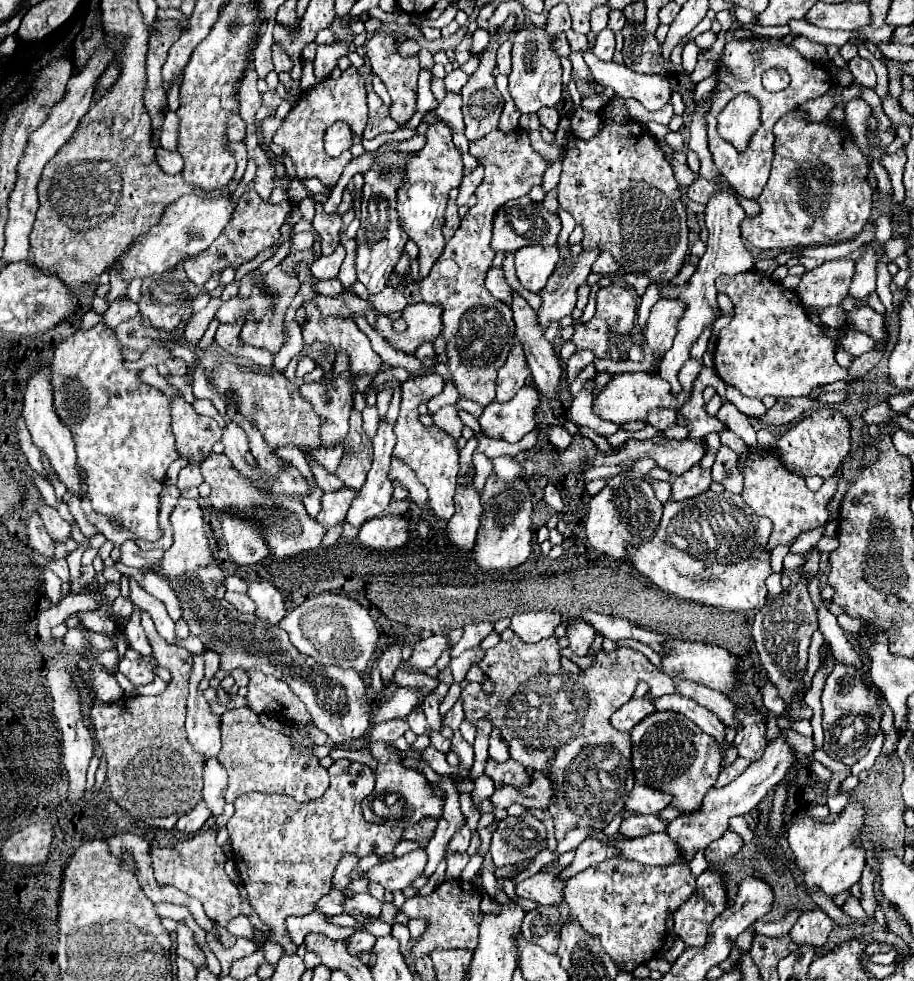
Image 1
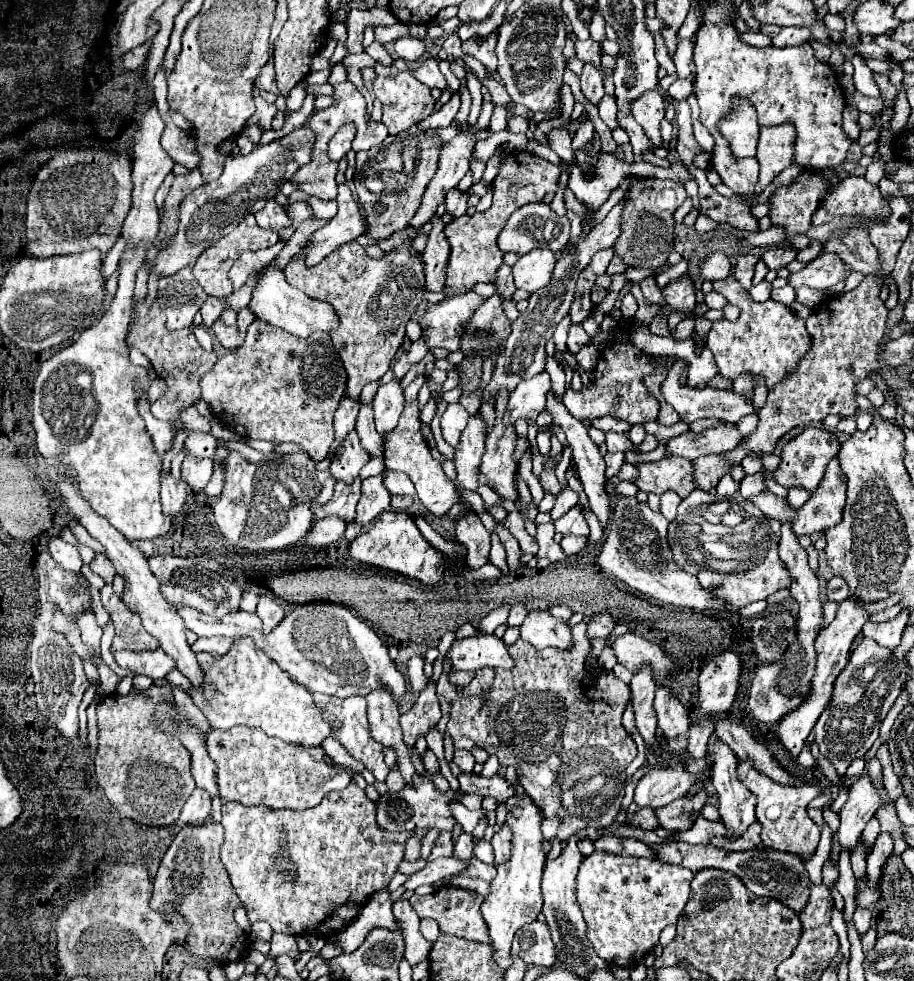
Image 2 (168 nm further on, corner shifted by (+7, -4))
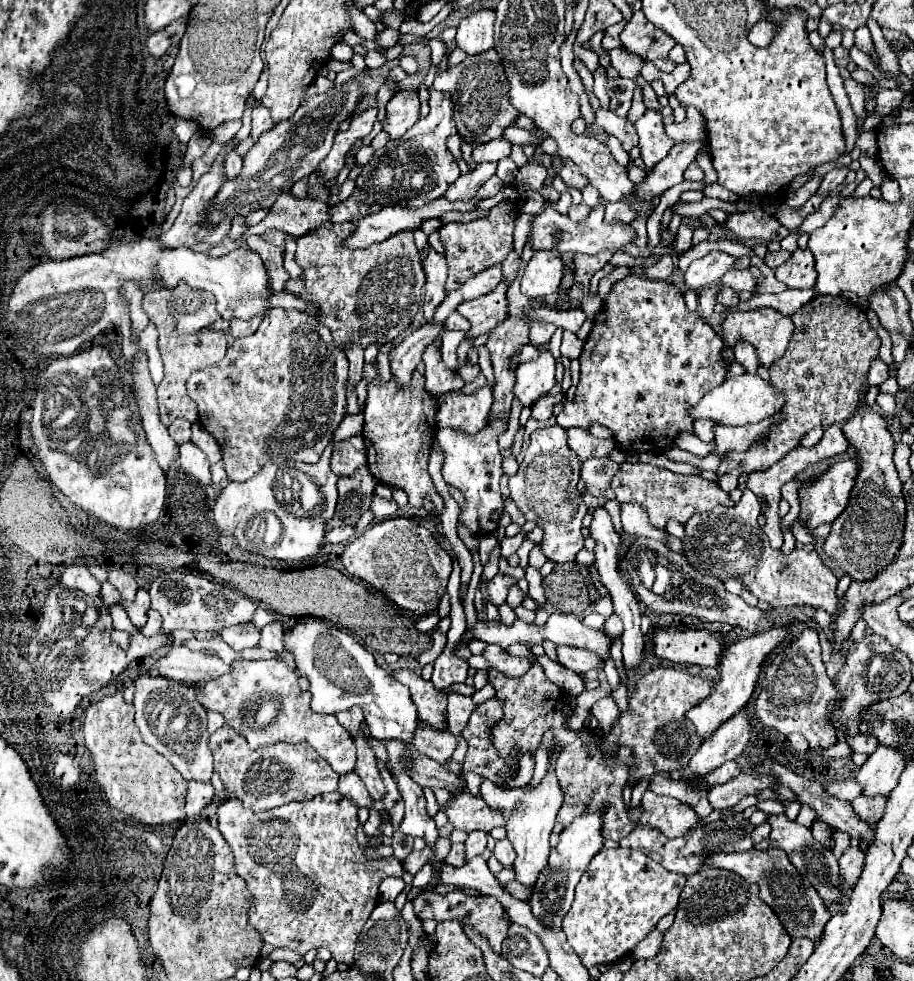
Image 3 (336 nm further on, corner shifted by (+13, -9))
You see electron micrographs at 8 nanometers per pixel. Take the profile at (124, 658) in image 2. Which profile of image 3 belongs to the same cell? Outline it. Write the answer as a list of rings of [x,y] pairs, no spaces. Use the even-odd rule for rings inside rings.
[[[174,646],[166,656],[154,662],[154,674],[174,682],[198,682],[226,674],[230,668],[218,656],[192,652],[184,646]]]

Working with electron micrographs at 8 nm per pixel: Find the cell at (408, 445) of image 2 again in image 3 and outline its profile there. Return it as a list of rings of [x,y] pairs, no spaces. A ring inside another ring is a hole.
[[[414,370],[412,374],[412,382],[404,388],[398,388],[396,382],[392,380],[386,386],[380,386],[378,380],[372,376],[372,386],[368,388],[368,400],[366,400],[366,408],[364,408],[364,442],[366,442],[366,452],[368,452],[368,468],[372,472],[372,476],[388,486],[396,486],[402,488],[408,498],[410,504],[416,508],[424,508],[424,502],[430,500],[432,502],[432,512],[428,512],[434,518],[440,518],[440,514],[444,512],[444,498],[438,494],[432,476],[428,474],[428,456],[430,456],[430,448],[434,442],[434,434],[436,434],[436,422],[434,422],[434,414],[436,414],[436,400],[434,396],[430,396],[424,390],[424,376]]]

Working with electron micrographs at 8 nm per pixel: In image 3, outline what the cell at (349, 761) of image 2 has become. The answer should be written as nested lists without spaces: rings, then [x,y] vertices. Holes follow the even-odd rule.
[[[348,772],[344,776],[340,776],[340,788],[338,788],[340,794],[346,794],[348,798],[354,798],[354,802],[362,808],[372,808],[372,798],[364,786],[364,782],[358,778],[356,772]]]

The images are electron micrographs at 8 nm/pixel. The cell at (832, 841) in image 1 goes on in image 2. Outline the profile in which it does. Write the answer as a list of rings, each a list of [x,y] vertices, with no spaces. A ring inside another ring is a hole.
[[[868,773],[860,775],[858,781],[850,787],[850,795],[846,805],[840,811],[840,845],[842,849],[852,851],[856,845],[860,833],[864,831],[866,823],[874,817],[878,807],[882,805],[882,797],[878,795],[876,787],[872,785],[872,779]]]

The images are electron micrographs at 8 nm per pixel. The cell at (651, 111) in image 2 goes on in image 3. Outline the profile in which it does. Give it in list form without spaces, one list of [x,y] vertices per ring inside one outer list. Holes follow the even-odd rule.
[[[648,108],[644,116],[634,124],[634,128],[640,138],[640,156],[648,168],[654,168],[656,162],[660,162],[674,146],[674,142],[664,132],[662,114]]]

